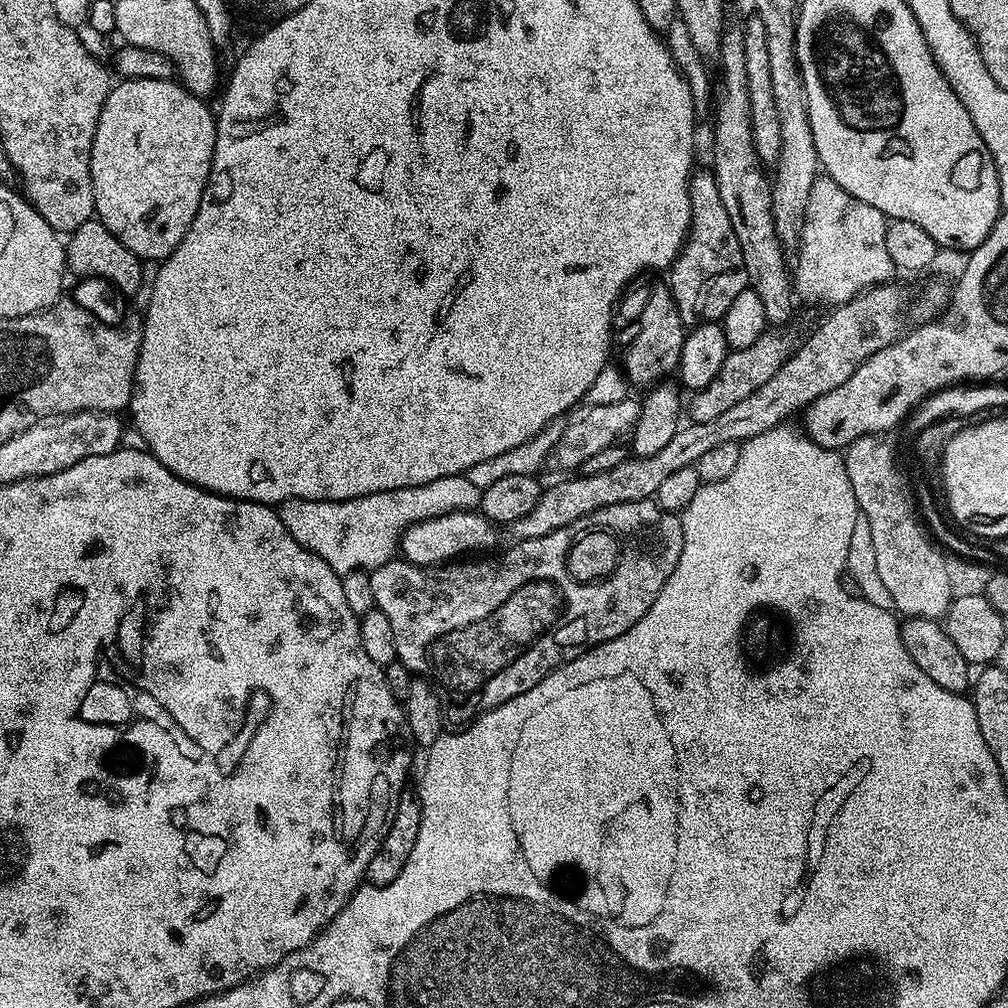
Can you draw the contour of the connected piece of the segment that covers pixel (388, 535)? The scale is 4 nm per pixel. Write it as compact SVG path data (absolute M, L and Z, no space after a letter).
M392 490L353 500L281 500L282 526L306 550L318 554L342 578L350 572L371 570L397 555L400 538L411 524L451 512L467 512L478 496L392 496Z

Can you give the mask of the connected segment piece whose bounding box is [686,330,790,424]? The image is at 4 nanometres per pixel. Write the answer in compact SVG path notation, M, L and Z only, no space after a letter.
M766 330L758 338L758 342L754 342L754 346L729 351L722 370L718 370L718 378L714 378L714 382L710 382L710 386L706 386L702 391L691 393L692 401L689 404L687 401L686 404L686 416L691 423L710 422L710 418L718 418L718 414L726 414L730 406L742 402L742 398L754 394L758 386L763 386L770 377L778 374L778 370L789 358L790 347L788 348L787 338L779 336L776 332L779 331Z

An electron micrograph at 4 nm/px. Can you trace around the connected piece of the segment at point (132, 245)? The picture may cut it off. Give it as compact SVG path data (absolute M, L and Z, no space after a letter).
M121 79L119 83L120 85L117 88L115 85L109 91L106 102L102 106L102 114L98 118L98 126L94 130L94 142L90 150L90 178L94 186L94 206L96 207L94 216L95 219L104 223L106 230L110 230L110 234L114 234L114 238L118 238L118 242L122 242L122 246L126 246L126 250L130 250L133 254L139 256L141 261L154 260L163 262L176 249L178 242L182 242L182 238L186 238L186 230L190 230L190 222L194 222L194 218L198 214L198 206L202 202L202 194L212 169L212 159L216 149L216 116L213 109L211 112L204 105L207 103L201 97L188 91L183 84L175 79Z

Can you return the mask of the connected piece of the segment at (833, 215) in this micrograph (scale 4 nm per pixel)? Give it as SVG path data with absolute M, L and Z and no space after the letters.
M827 174L821 175L810 190L800 242L795 245L794 292L808 304L835 306L850 302L859 292L886 284L893 279L890 253L886 251L889 217L866 202L854 198Z

